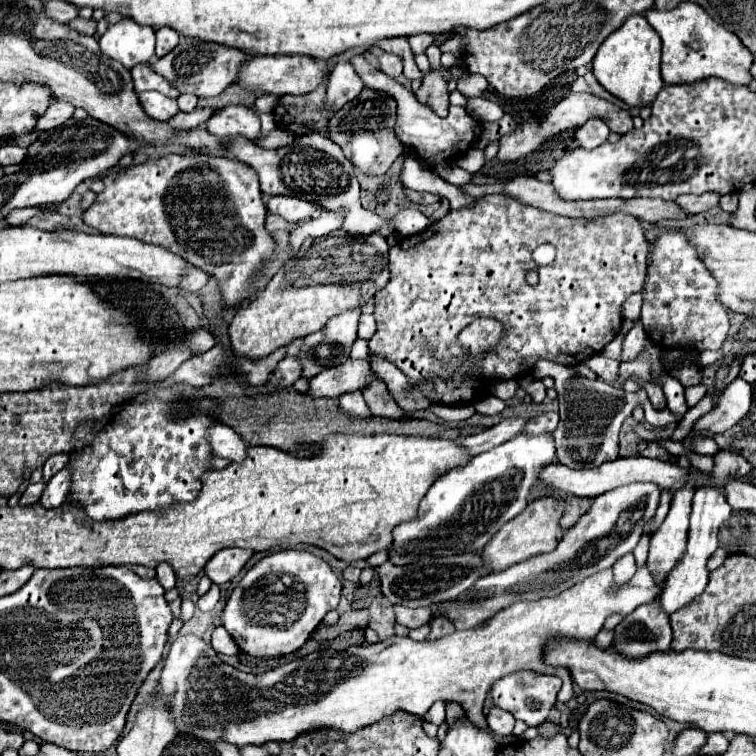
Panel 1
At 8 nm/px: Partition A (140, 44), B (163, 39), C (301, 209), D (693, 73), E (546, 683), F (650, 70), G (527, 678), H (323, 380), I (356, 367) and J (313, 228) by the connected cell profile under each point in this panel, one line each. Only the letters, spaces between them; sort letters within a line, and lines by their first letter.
A
B
C
D
E G
F
H I
J

